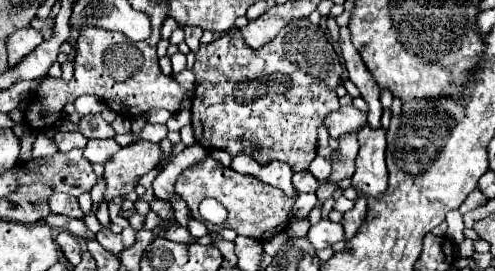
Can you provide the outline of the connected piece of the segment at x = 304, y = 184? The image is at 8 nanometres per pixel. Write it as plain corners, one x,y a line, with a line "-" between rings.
299,171
299,173
293,173
293,187
297,189
297,193
315,193
319,187
319,181
311,179
309,171

